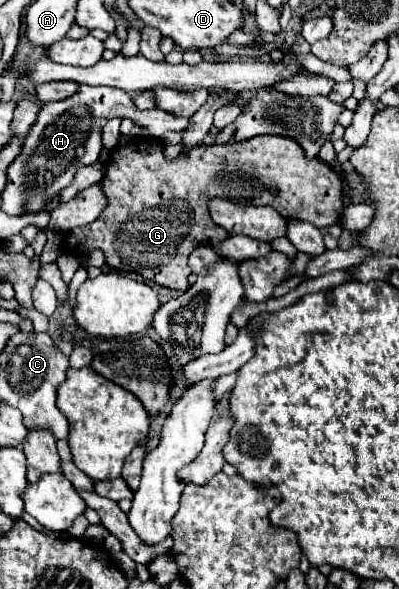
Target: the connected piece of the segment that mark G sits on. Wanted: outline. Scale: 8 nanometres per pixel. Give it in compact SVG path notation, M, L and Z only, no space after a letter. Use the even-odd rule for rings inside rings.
M257 135L255 139L243 143L227 143L227 145L199 145L187 149L187 153L179 155L173 161L165 161L163 155L165 145L155 137L137 137L129 139L127 145L121 145L111 151L111 157L105 165L105 173L101 189L107 197L107 209L89 225L75 227L65 233L61 249L71 255L85 255L93 249L103 251L107 267L125 273L139 273L145 279L151 279L163 287L187 291L189 283L187 277L191 275L191 267L187 265L187 257L197 245L217 245L225 241L229 235L215 235L215 225L211 223L207 201L213 197L227 197L235 203L249 203L249 205L269 205L275 207L279 215L285 219L299 217L307 223L325 229L329 225L339 223L339 215L343 209L343 183L341 173L327 167L317 157L307 163L303 159L303 149L299 143L275 137L275 135ZM267 187L277 187L279 195L271 195Z

